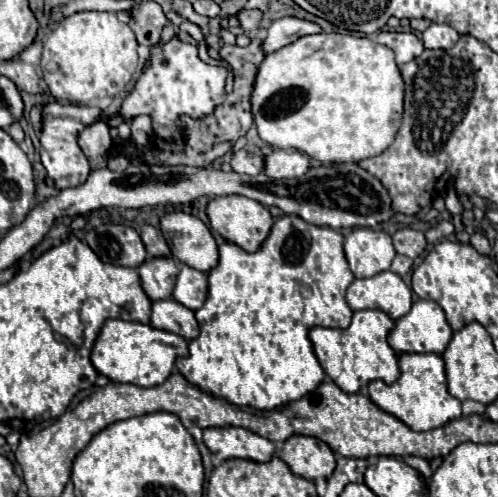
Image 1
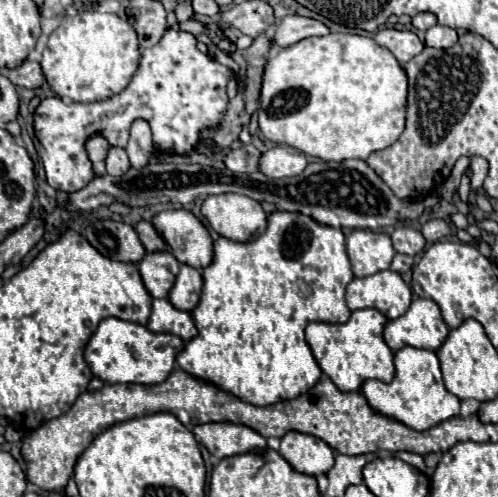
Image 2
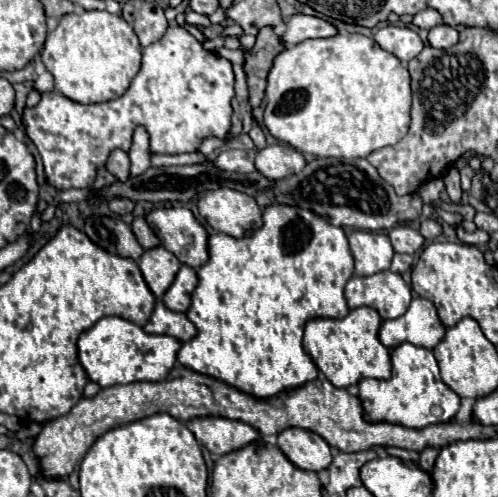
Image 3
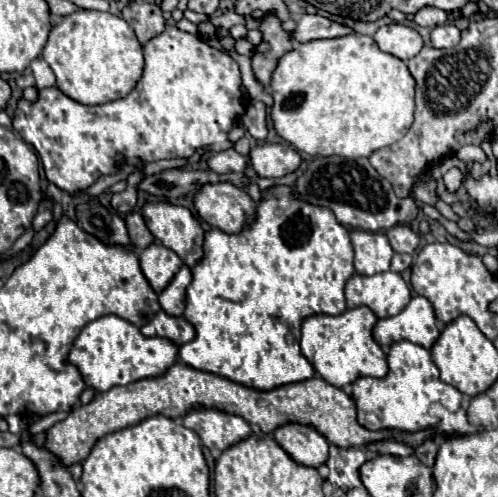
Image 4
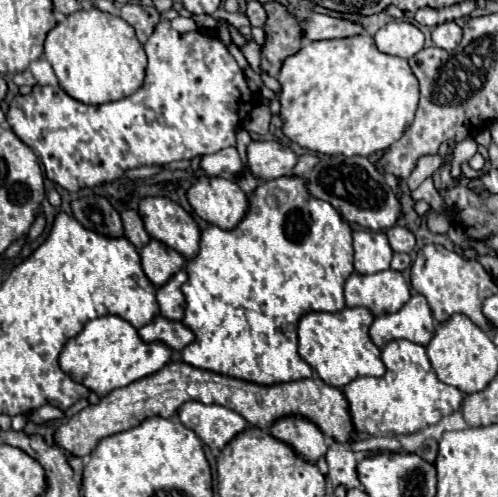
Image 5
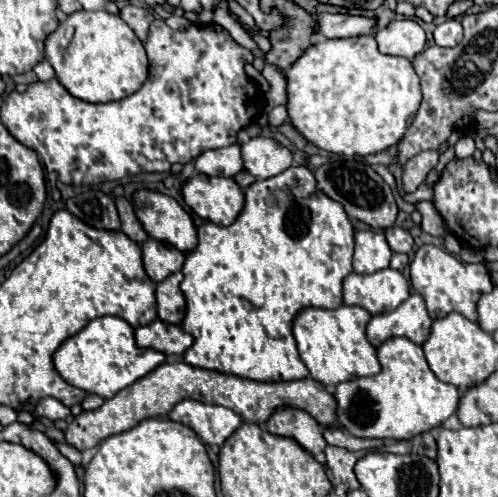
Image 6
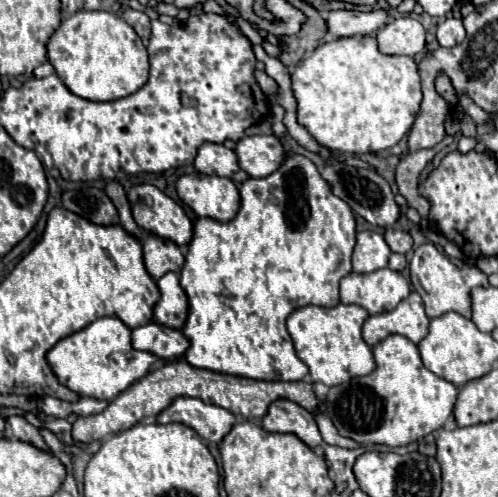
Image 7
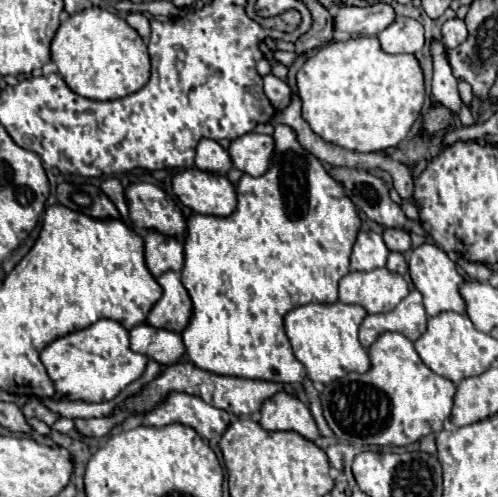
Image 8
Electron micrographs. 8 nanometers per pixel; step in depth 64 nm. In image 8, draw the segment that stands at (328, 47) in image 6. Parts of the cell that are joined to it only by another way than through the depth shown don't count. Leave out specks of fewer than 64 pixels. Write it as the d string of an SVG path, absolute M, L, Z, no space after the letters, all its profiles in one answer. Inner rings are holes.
M356 36L318 48L296 74L302 118L322 140L354 152L398 146L426 102L424 76L412 54L386 54L376 36Z

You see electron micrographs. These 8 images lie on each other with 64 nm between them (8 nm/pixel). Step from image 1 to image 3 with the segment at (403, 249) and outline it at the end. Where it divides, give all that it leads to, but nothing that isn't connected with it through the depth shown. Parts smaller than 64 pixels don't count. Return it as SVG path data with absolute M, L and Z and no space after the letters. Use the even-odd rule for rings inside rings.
M396 226L390 230L390 240L396 252L404 252L404 254L416 254L422 246L424 246L424 238L418 230L410 228L410 226Z

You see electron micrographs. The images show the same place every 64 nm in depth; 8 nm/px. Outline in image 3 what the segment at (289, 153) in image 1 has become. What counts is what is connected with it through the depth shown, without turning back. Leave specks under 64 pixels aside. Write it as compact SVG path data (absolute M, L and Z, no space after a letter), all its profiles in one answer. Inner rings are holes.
M286 144L266 146L256 154L256 170L270 180L300 174L304 164L306 164L304 156Z

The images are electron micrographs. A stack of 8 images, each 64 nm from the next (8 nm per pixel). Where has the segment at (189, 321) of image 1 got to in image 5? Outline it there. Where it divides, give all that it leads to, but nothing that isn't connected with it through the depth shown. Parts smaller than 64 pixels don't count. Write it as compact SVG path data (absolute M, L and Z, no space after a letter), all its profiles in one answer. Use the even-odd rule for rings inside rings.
M156 316L150 324L140 328L138 334L144 342L160 340L178 352L194 340L194 332L186 324L182 324L178 320L168 320L164 316Z

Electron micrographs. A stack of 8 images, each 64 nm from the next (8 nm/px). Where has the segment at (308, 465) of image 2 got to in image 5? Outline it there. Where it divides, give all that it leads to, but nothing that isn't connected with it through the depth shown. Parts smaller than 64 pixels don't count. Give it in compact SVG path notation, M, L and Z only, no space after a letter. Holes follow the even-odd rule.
M282 418L276 420L270 428L270 434L278 438L280 442L288 444L298 456L304 460L316 464L318 458L322 458L328 450L324 434L318 430L318 426L306 418Z

